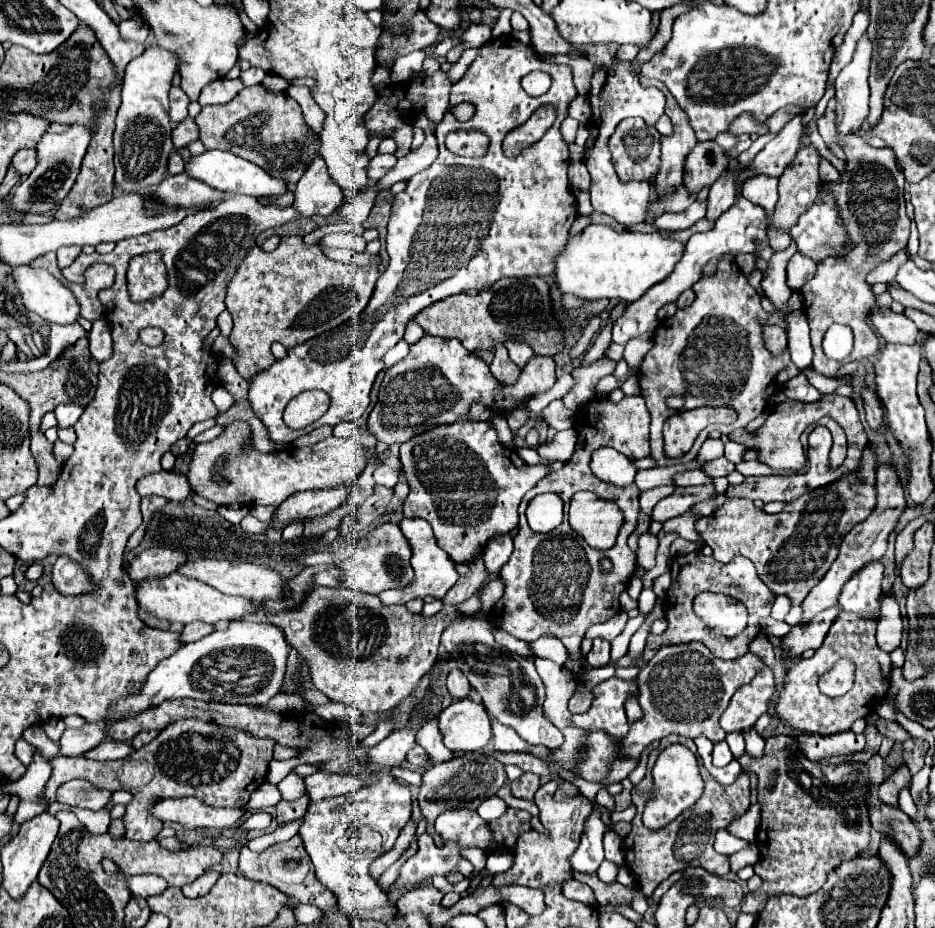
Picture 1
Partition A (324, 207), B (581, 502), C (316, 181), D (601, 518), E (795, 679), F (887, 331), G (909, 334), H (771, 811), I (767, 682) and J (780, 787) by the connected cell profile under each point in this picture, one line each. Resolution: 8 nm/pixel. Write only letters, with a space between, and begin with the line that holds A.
A C
B D
E
F G
H J
I

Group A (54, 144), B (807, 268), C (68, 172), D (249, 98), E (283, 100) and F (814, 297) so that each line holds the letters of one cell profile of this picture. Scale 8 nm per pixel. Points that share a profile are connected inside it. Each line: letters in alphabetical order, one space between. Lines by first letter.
A C
B
D E
F

